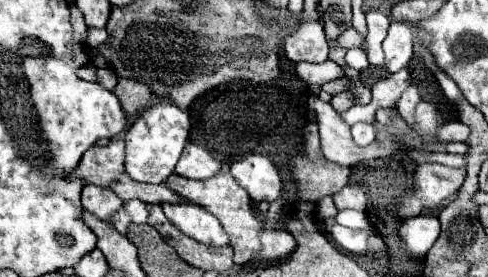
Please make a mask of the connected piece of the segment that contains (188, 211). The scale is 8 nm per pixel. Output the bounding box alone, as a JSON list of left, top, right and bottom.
[163,203,229,247]

